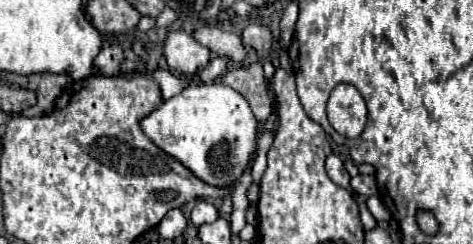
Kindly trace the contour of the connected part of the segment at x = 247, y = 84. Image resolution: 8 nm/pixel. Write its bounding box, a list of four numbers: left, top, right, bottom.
[222,63,270,123]

